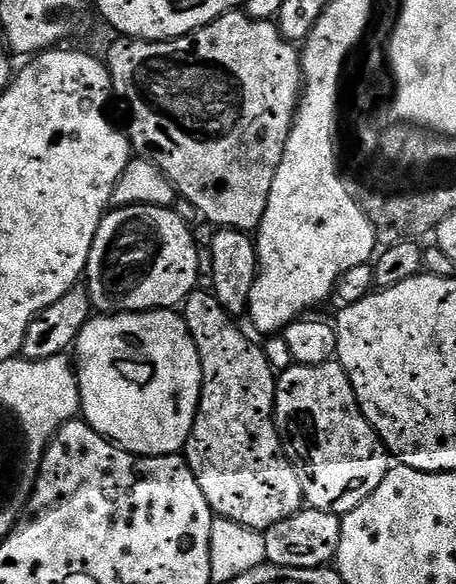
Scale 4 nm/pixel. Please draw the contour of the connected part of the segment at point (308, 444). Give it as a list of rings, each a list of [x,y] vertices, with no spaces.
[[[336,360],[328,361],[322,365],[298,365],[295,363],[291,368],[284,370],[277,379],[273,422],[277,424],[277,434],[281,437],[281,445],[285,449],[285,456],[297,468],[299,483],[303,487],[303,495],[305,496],[304,504],[310,509],[318,509],[319,511],[327,511],[338,515],[350,513],[352,509],[359,507],[359,503],[363,503],[363,499],[367,499],[367,495],[371,495],[371,491],[375,491],[375,487],[379,487],[379,483],[383,483],[383,479],[390,471],[391,454],[381,442],[377,432],[371,427],[371,423],[363,415],[355,391],[349,382],[349,377],[345,374],[345,368]]]

